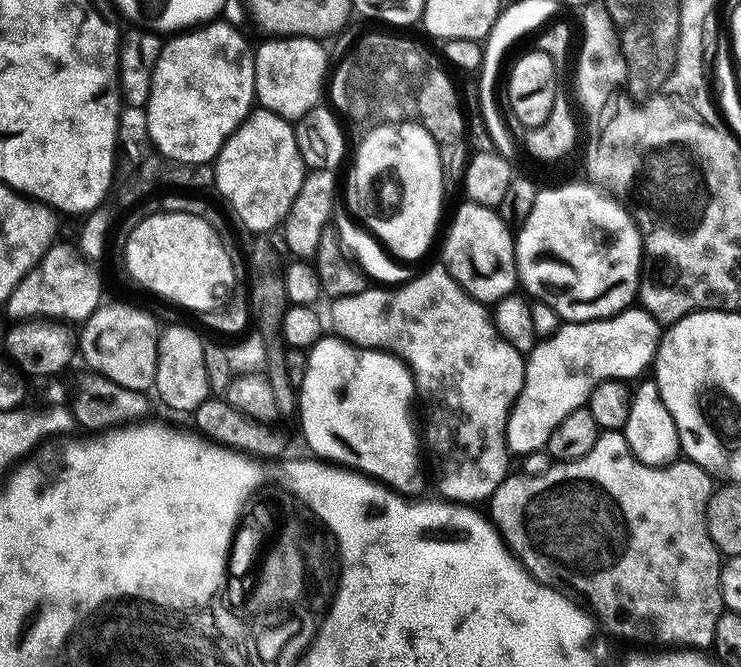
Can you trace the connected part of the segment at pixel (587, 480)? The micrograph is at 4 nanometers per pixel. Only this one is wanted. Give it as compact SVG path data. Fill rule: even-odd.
M604 430L601 431L598 442L594 442L594 450L590 450L590 454L582 454L582 458L553 463L550 470L537 476L508 475L498 486L498 490L494 490L494 494L490 497L490 505L492 504L490 519L500 531L504 545L512 551L520 565L535 580L549 586L563 586L565 589L573 588L574 591L581 592L592 603L591 611L597 617L600 615L606 623L613 624L620 637L627 638L630 630L634 628L640 634L639 643L644 646L687 646L692 650L708 650L711 649L714 626L722 611L720 603L722 555L707 532L707 504L711 500L713 491L714 478L693 460L681 458L675 460L668 468L646 466L642 462L638 462L638 458L634 458L623 431Z

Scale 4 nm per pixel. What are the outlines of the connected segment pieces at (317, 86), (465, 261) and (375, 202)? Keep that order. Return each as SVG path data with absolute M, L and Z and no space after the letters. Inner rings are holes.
M273 36L264 38L260 45L255 45L254 86L256 87L255 103L268 112L278 114L282 119L295 122L300 116L321 103L320 95L326 92L326 77L330 72L328 52L319 39L310 36Z
M464 202L448 228L442 264L473 298L485 306L495 305L496 301L517 291L514 232L495 208Z
M377 123L360 140L356 157L352 160L352 173L348 176L347 211L372 234L400 262L410 262L428 252L436 227L440 224L440 211L444 208L444 172L446 165L440 160L440 147L420 123Z

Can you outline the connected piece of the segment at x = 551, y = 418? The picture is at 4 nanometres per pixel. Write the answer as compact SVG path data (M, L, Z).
M629 306L622 314L609 316L607 320L561 323L553 336L543 337L527 353L522 390L506 428L509 453L523 458L547 449L554 426L558 426L566 414L585 407L594 386L607 380L632 382L643 377L647 373L644 371L653 367L661 335L660 321L639 306Z

